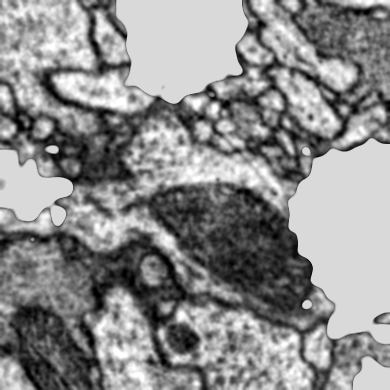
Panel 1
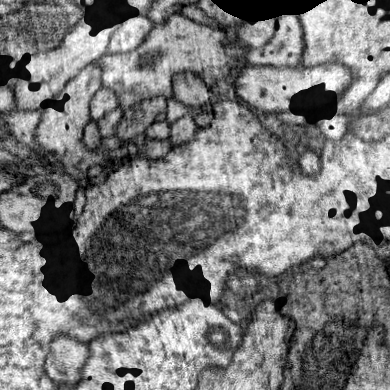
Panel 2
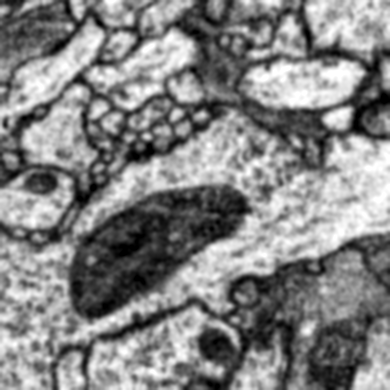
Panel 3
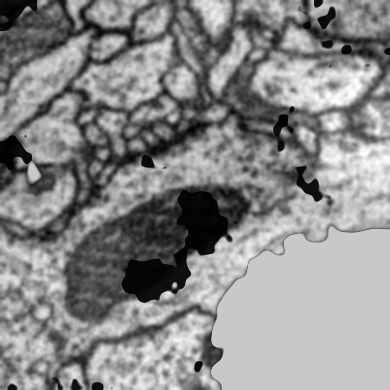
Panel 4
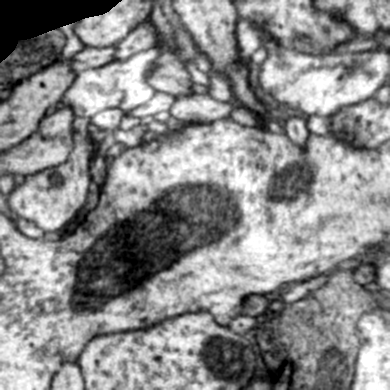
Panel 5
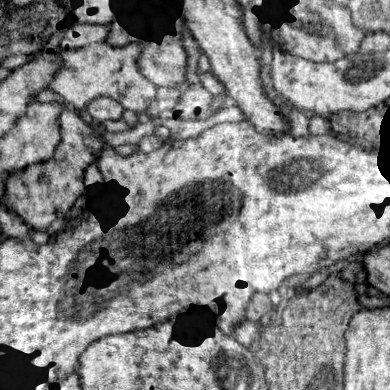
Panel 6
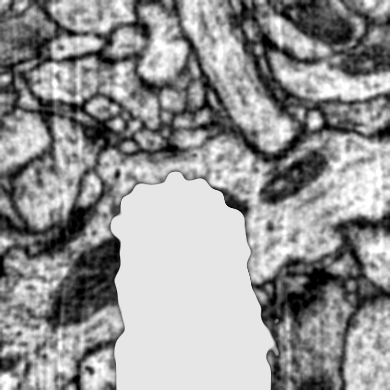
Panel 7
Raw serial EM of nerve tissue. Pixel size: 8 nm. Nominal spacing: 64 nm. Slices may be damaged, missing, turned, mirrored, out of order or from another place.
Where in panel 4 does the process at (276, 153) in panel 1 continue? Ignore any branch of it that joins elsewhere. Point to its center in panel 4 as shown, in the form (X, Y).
(55, 138)

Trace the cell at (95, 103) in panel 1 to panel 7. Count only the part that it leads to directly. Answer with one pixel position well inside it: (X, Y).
(372, 71)

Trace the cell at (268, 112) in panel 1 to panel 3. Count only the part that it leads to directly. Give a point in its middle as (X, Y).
(114, 122)

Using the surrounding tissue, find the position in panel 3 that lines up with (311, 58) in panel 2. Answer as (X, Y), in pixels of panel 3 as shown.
(311, 53)

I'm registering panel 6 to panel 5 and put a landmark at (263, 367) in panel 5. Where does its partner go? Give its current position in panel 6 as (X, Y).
(264, 380)

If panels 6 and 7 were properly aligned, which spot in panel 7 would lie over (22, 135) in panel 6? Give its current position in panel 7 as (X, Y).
(18, 136)

